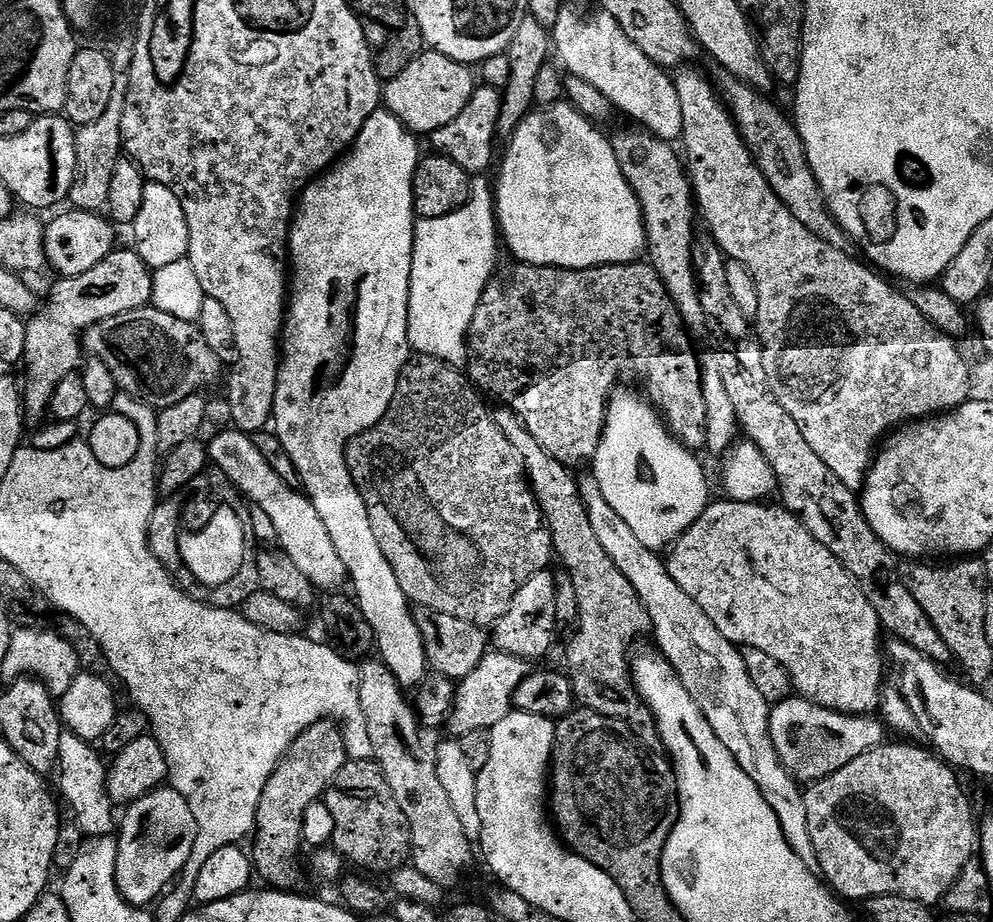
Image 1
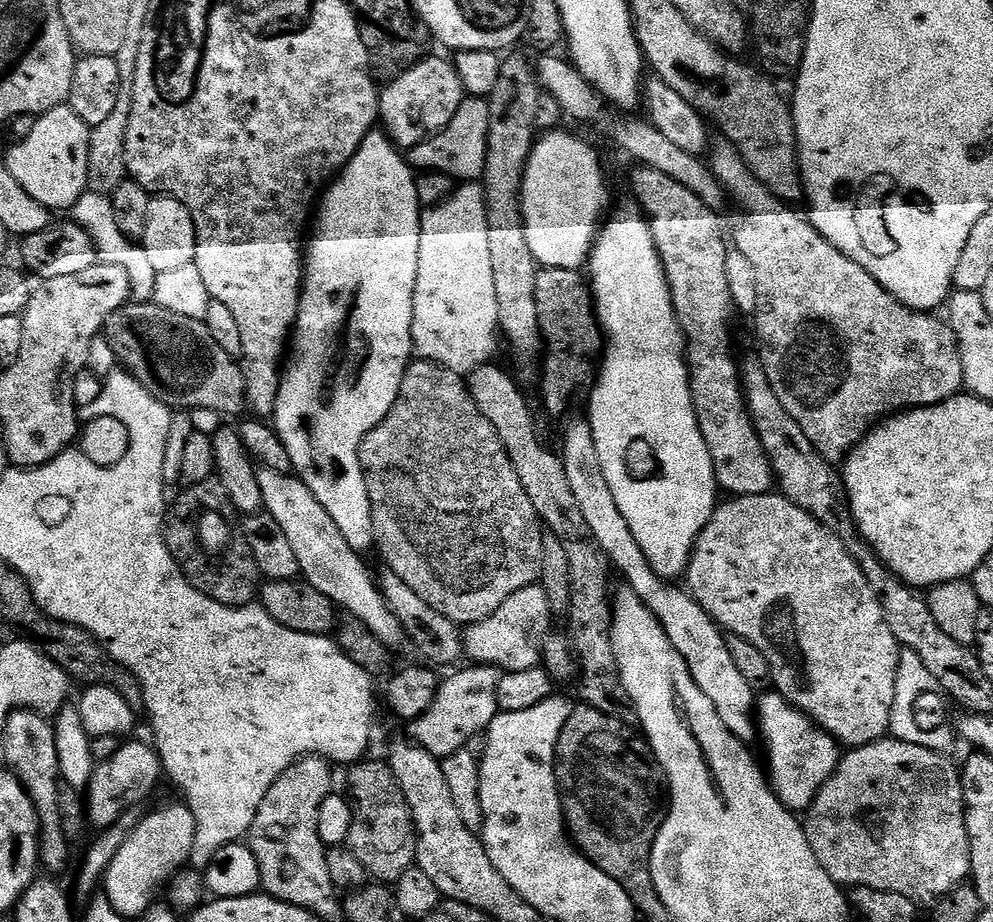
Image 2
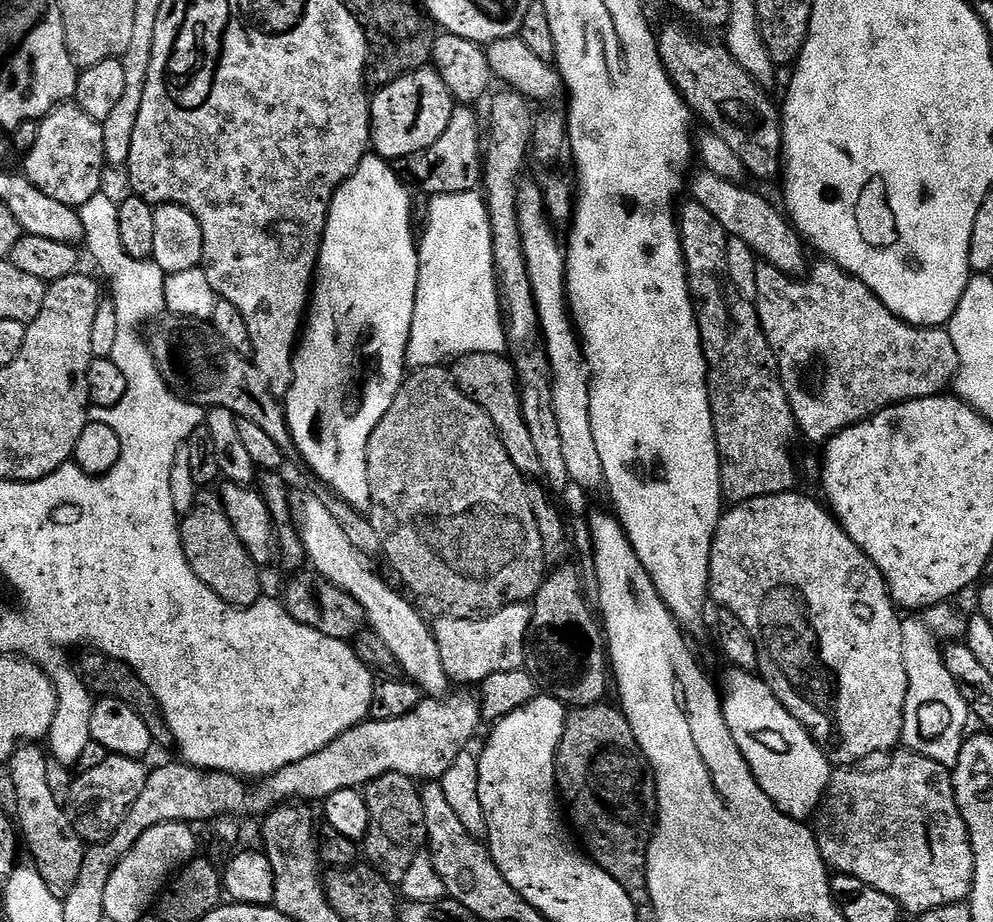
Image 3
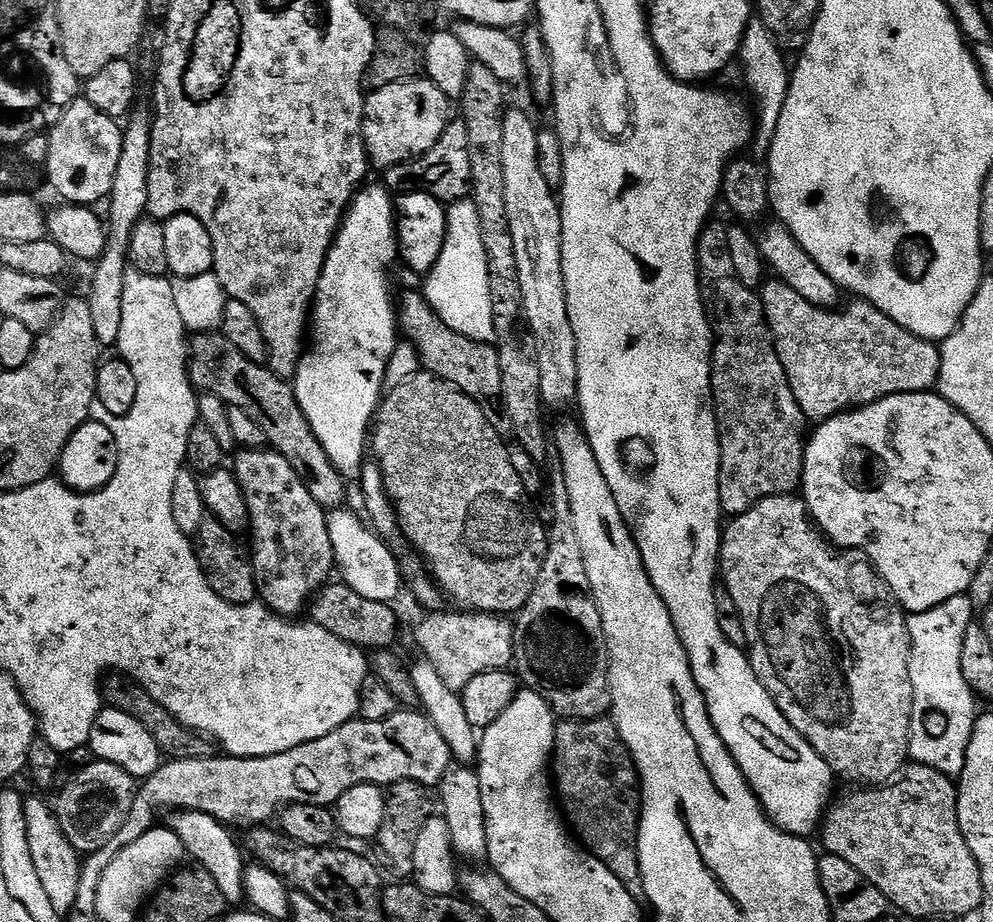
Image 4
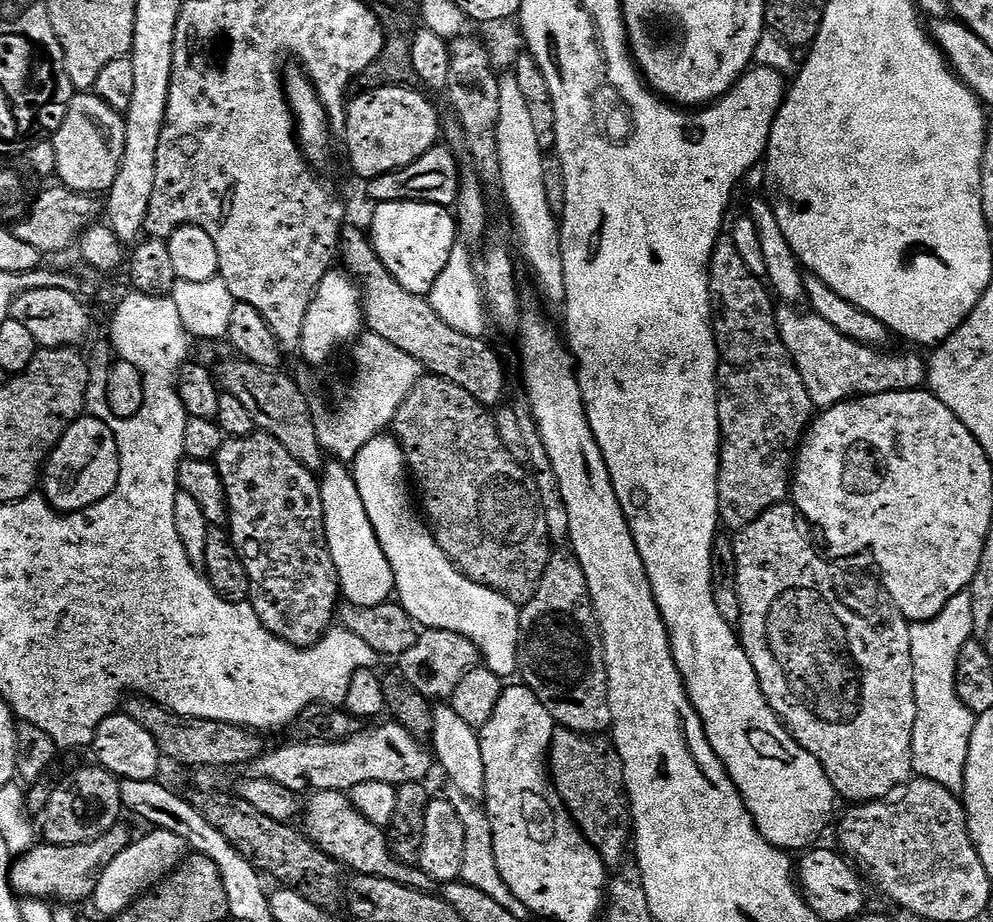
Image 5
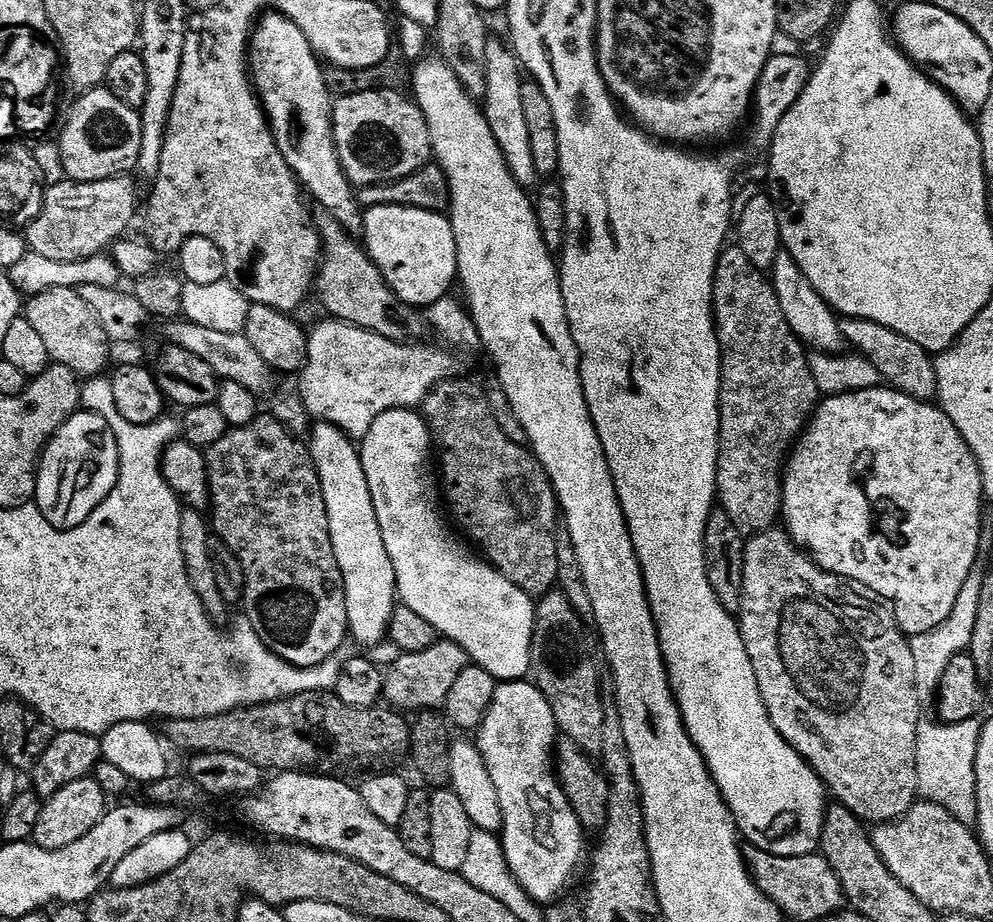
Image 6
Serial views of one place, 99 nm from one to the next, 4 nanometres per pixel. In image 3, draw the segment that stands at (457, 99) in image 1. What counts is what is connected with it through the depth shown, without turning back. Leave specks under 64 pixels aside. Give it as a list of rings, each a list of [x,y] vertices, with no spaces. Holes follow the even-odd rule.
[[[429,66],[419,68],[417,72],[406,74],[384,88],[379,89],[371,97],[372,106],[372,142],[371,151],[383,160],[395,162],[425,152],[442,134],[446,134],[446,126],[450,126],[450,114],[454,101],[450,90],[446,90],[446,82]]]

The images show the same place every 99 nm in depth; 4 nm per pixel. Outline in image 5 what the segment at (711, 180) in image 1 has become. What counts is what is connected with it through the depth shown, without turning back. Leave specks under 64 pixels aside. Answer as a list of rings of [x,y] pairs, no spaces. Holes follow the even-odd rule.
[[[800,306],[777,307],[776,321],[778,334],[794,366],[798,366],[802,382],[806,382],[806,394],[810,394],[817,409],[833,408],[861,396],[915,392],[925,383],[925,357],[923,360],[912,352],[888,352],[884,348],[871,348],[868,344],[854,342],[846,338],[846,334],[838,334],[826,318]]]

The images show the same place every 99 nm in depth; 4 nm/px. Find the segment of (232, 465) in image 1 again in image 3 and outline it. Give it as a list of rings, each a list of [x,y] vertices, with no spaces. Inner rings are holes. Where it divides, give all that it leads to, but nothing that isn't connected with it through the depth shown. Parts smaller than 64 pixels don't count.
[[[304,492],[301,496],[293,495],[290,500],[292,509],[292,518],[294,527],[300,534],[300,540],[304,543],[304,554],[311,571],[323,580],[329,580],[338,590],[344,590],[358,602],[358,606],[364,611],[364,619],[367,627],[386,642],[390,654],[394,654],[396,667],[407,679],[413,684],[419,686],[421,693],[428,698],[439,698],[448,695],[450,691],[450,681],[446,674],[446,669],[442,667],[442,657],[438,655],[438,642],[434,642],[432,629],[429,621],[425,619],[419,608],[407,595],[395,592],[386,581],[382,580],[371,568],[369,557],[363,556],[358,550],[354,550],[354,545],[350,543],[350,538],[346,538],[346,533],[342,531],[342,526],[334,522],[330,515],[330,510],[325,506],[323,499],[318,495],[311,496],[310,493]]]

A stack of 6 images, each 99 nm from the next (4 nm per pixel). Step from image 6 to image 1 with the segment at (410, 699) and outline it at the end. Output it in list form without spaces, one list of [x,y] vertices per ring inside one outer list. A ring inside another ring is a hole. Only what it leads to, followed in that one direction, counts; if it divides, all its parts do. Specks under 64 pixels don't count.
[[[545,570],[534,574],[514,594],[514,602],[510,602],[510,610],[502,614],[490,632],[490,640],[495,651],[514,654],[518,658],[535,662],[540,660],[552,648],[552,639],[558,631],[558,617],[555,608],[556,577],[551,571]]]

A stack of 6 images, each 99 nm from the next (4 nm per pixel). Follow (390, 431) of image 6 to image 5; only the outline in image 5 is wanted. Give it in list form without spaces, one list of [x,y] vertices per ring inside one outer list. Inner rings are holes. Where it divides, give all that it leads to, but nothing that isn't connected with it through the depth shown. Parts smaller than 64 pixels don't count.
[[[392,434],[375,436],[362,446],[350,467],[358,494],[362,494],[362,506],[370,514],[370,526],[374,526],[382,554],[386,554],[390,570],[396,575],[395,595],[410,618],[421,629],[450,630],[462,634],[462,638],[470,638],[487,668],[502,678],[515,677],[520,667],[520,608],[502,593],[474,582],[448,561],[417,505],[416,508],[412,505],[414,492],[408,489],[408,461],[399,440]]]

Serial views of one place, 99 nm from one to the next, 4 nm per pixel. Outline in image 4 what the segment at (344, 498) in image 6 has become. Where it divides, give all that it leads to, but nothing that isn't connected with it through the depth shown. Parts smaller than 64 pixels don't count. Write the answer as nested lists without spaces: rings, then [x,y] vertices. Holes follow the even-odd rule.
[[[343,507],[327,513],[328,533],[330,534],[332,549],[336,555],[336,568],[339,575],[341,572],[344,575],[341,576],[343,583],[349,584],[354,590],[358,590],[358,594],[362,594],[362,598],[370,598],[374,602],[382,602],[383,604],[392,604],[395,601],[395,596],[400,592],[400,564],[396,561],[395,554],[384,545],[387,543],[377,536],[363,519],[360,521],[354,513],[348,511],[347,507]]]

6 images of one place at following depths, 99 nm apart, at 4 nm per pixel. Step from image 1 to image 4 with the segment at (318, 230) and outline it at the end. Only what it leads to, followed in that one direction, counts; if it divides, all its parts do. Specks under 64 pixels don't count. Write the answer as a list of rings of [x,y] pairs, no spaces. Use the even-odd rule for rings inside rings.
[[[361,187],[349,204],[336,233],[336,241],[324,260],[310,313],[310,343],[300,358],[294,377],[298,406],[302,406],[302,414],[306,416],[314,438],[318,438],[336,471],[345,478],[355,477],[365,463],[370,429],[386,392],[388,363],[396,353],[398,343],[398,308],[394,300],[392,304],[392,284],[387,276],[392,263],[398,260],[394,200],[387,188],[368,187]]]

